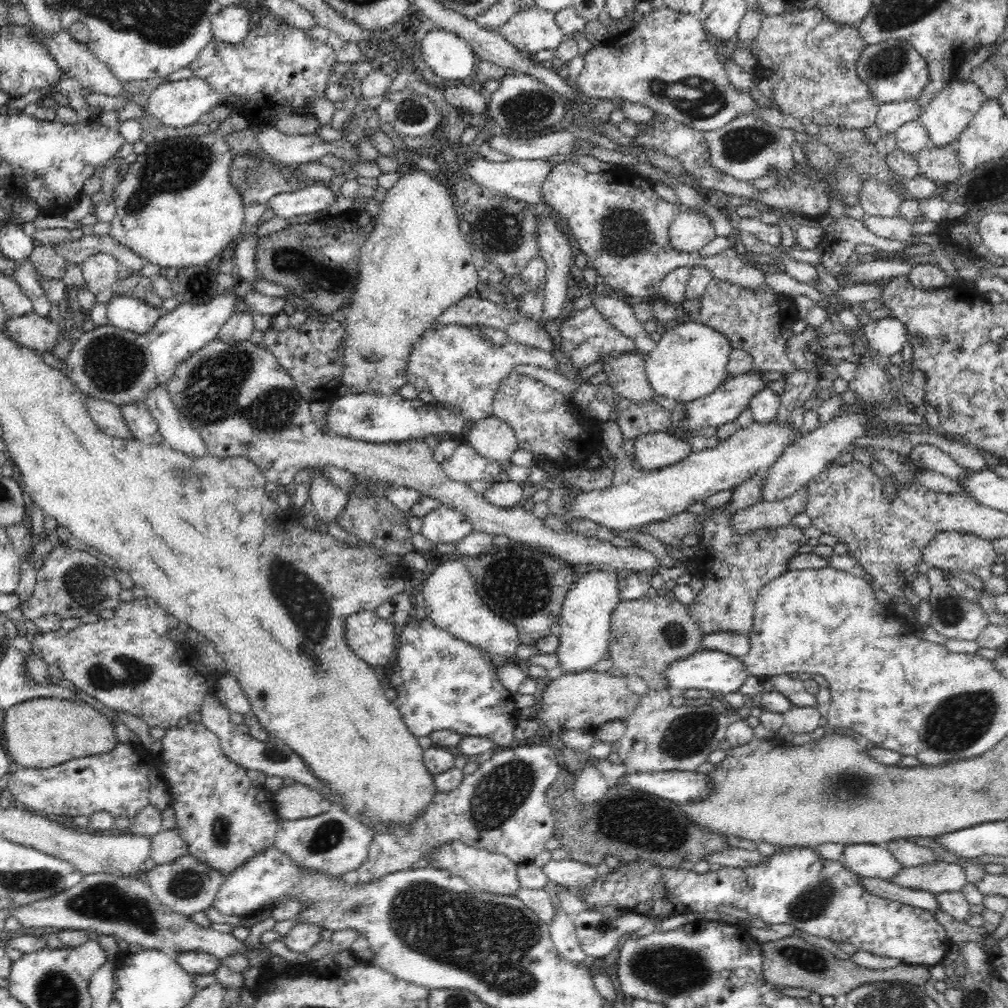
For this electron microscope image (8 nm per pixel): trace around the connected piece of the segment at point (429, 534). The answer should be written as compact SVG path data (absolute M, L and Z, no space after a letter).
M442 504L421 516L421 533L433 544L458 542L473 531L472 523L465 514Z

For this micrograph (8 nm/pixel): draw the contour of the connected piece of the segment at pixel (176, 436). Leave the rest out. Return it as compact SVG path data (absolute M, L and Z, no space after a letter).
M160 384L156 387L146 396L144 403L158 423L158 430L163 438L161 442L165 446L194 458L206 456L208 449L206 449L206 443L202 439L202 435L174 406L167 385Z

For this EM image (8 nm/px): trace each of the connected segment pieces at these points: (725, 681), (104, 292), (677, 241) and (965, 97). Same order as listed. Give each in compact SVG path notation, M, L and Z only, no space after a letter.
M701 650L688 656L688 658L684 658L684 660L670 664L670 668L666 668L666 674L664 674L667 686L675 693L692 688L693 690L712 691L721 696L728 694L728 692L738 691L748 676L750 675L746 673L746 667L741 659L724 652L710 650Z
M94 254L79 264L84 277L84 286L94 294L96 303L106 305L114 296L112 288L118 280L120 263L108 254Z
M682 209L669 228L669 244L678 253L694 253L716 238L716 231L702 210Z
M956 80L942 88L930 103L921 109L922 127L927 130L931 147L944 147L956 143L960 134L968 128L972 118L982 107L985 98L977 84L971 80Z

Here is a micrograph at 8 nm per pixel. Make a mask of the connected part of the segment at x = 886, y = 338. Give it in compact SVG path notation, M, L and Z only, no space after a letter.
M890 316L870 319L863 326L863 331L869 347L877 352L878 356L882 356L883 360L901 352L904 342L910 341L907 326Z

